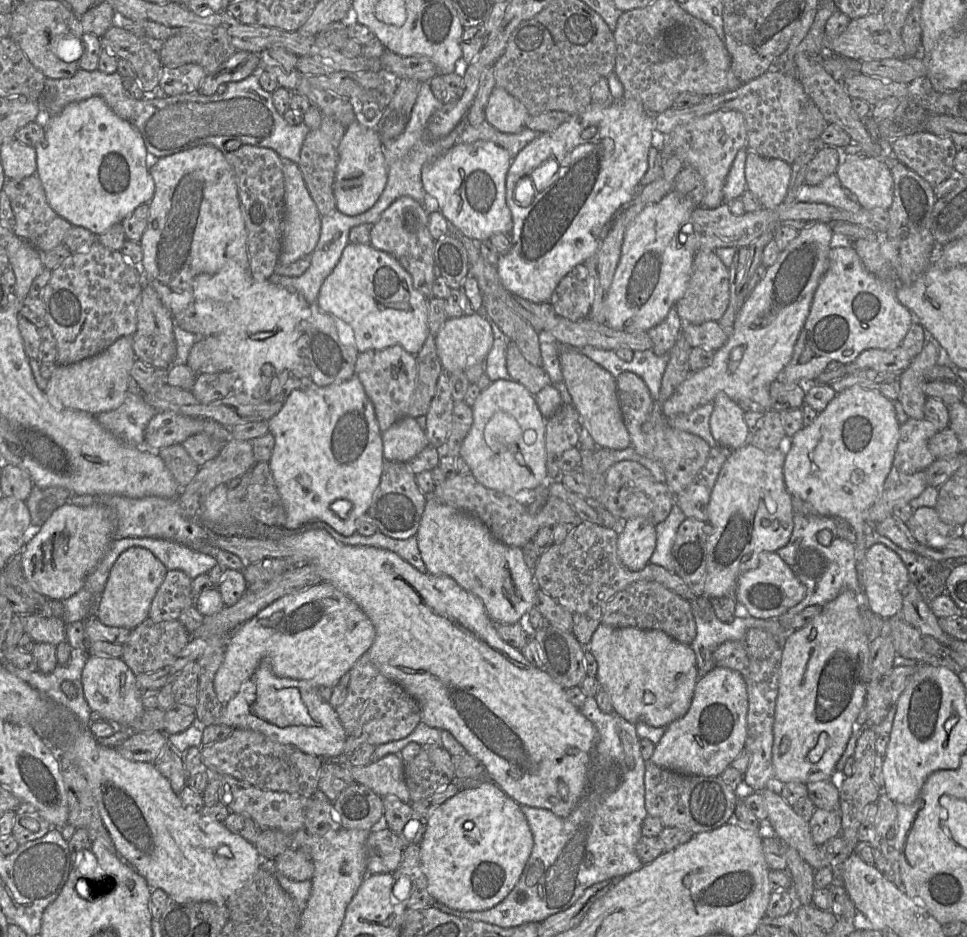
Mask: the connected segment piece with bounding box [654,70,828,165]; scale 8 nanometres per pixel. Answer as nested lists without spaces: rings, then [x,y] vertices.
[[[769,70],[735,90],[720,95],[704,96],[699,104],[692,107],[670,108],[655,114],[655,130],[667,138],[677,126],[719,110],[736,110],[743,114],[748,151],[765,158],[780,159],[790,165],[812,140],[820,137],[828,125],[819,108],[795,76],[780,70]]]

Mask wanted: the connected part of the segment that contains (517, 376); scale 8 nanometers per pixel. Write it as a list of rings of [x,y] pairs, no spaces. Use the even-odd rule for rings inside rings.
[[[512,341],[508,343],[506,349],[506,367],[511,379],[525,386],[534,396],[542,388],[551,384],[543,367],[528,362]]]

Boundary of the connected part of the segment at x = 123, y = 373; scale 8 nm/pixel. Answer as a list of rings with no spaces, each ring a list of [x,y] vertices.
[[[123,336],[94,356],[72,364],[59,364],[47,380],[48,383],[44,392],[51,402],[57,401],[66,409],[85,411],[94,416],[102,412],[115,410],[124,402],[131,378],[130,371],[135,359],[132,336]]]

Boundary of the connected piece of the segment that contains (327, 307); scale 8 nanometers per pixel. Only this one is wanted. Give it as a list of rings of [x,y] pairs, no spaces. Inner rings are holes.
[[[349,243],[345,247],[338,264],[321,285],[316,304],[352,329],[360,353],[400,345],[417,355],[430,334],[428,299],[414,287],[411,275],[394,256],[371,244]]]

